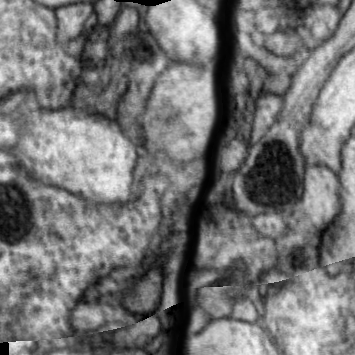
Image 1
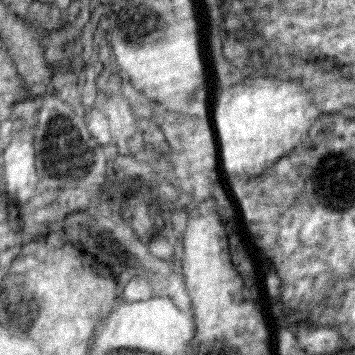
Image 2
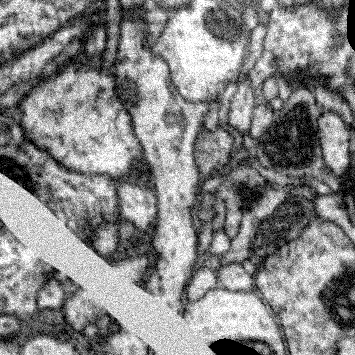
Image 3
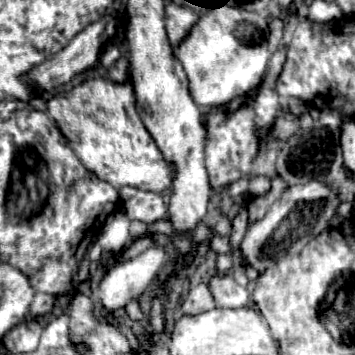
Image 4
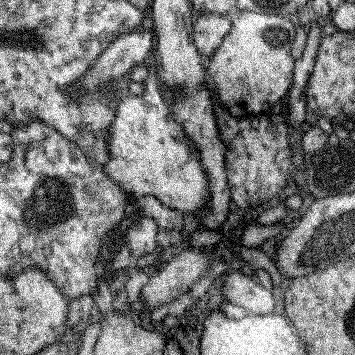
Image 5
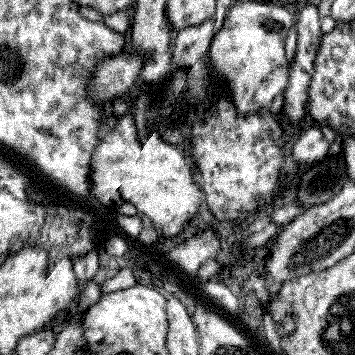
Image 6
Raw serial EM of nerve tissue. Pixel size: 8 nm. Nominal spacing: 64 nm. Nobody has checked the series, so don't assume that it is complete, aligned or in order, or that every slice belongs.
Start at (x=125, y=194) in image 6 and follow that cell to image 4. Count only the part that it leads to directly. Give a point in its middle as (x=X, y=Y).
(x=102, y=128)

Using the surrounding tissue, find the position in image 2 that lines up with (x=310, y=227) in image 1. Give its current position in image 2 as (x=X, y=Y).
(x=30, y=202)

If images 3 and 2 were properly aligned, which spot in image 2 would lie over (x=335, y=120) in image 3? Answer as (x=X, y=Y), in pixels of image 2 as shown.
(x=18, y=132)

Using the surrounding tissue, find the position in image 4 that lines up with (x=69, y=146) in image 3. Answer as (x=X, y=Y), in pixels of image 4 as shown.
(x=92, y=151)

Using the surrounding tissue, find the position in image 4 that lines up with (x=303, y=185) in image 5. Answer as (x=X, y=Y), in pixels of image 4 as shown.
(x=278, y=167)

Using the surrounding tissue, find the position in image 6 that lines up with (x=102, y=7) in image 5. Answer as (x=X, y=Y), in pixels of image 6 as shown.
(x=79, y=30)

